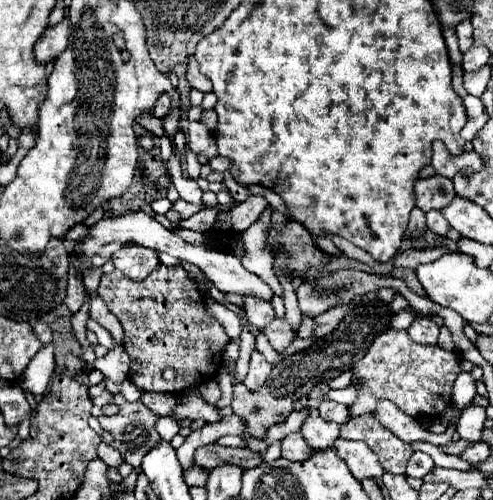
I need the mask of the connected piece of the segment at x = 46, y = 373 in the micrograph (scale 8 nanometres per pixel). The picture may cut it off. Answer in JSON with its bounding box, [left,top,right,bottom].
[19,344,55,394]

